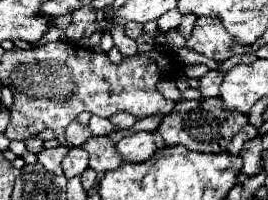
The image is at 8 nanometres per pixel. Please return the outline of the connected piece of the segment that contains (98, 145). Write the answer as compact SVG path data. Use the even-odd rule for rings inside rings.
M91 137L87 143L83 144L83 147L87 147L87 151L89 151L89 159L91 159L89 167L95 169L97 173L117 169L123 163L115 145L103 137Z

